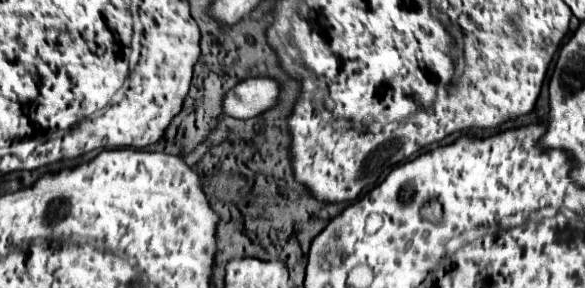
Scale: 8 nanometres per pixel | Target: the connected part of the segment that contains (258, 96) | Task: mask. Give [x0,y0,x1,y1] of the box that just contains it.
[224,78,280,118]

